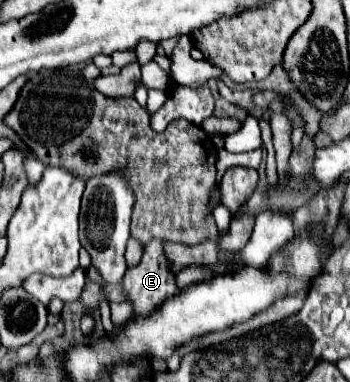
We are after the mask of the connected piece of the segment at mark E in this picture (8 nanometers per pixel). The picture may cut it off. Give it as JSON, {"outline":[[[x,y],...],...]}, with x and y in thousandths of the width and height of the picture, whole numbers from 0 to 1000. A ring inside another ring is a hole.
{"outline":[[[440,626],[411,647],[406,683],[383,699],[366,699],[354,720],[354,772],[360,788],[377,793],[377,825],[371,835],[389,835],[389,825],[423,825],[423,814],[440,814],[457,804],[451,793],[469,793],[469,783],[486,783],[491,772],[509,772],[514,751],[503,746],[503,715],[486,704],[486,683],[469,662],[469,631]]]}

